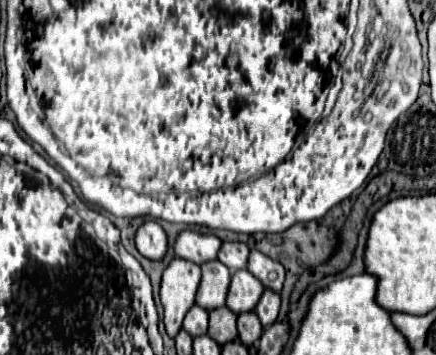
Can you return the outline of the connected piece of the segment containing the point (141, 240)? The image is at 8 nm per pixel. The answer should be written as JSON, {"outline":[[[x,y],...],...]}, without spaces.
{"outline":[[[147,221],[139,227],[135,243],[139,253],[151,261],[161,261],[167,255],[167,233],[155,221]]]}

